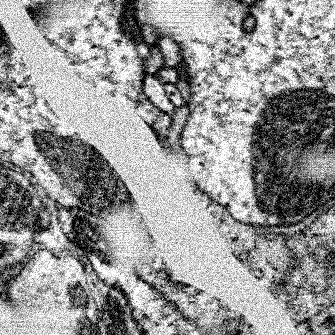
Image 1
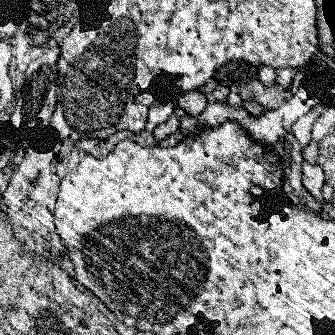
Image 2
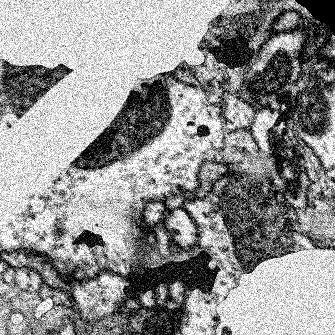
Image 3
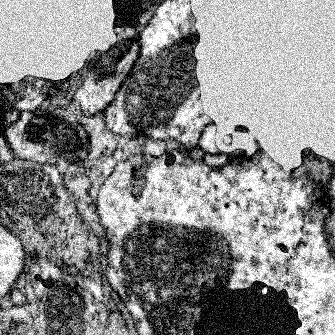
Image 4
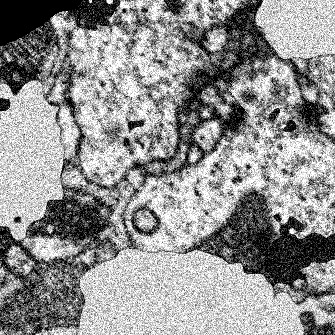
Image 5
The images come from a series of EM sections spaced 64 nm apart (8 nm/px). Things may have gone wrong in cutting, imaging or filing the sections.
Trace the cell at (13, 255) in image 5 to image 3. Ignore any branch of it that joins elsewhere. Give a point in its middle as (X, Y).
(292, 20)

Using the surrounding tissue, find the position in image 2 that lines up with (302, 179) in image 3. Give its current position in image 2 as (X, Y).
(35, 60)

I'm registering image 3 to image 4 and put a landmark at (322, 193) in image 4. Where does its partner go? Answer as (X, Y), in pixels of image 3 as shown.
(75, 280)

